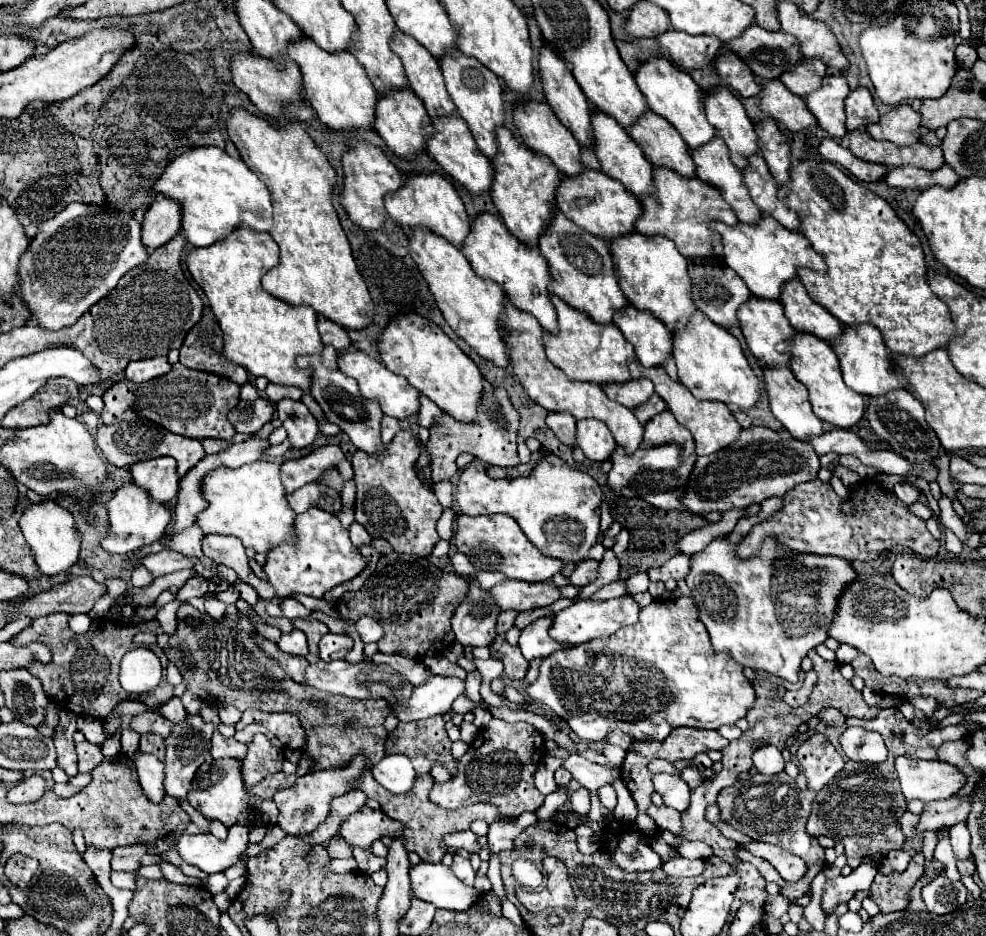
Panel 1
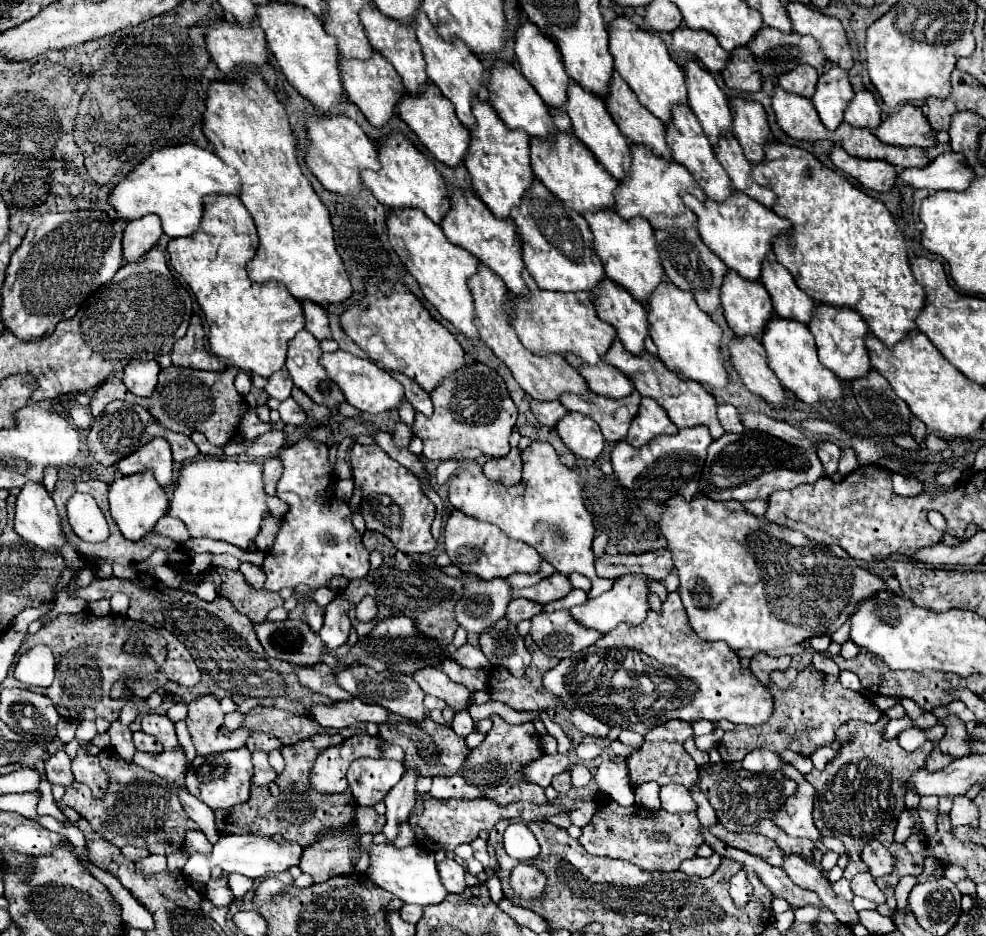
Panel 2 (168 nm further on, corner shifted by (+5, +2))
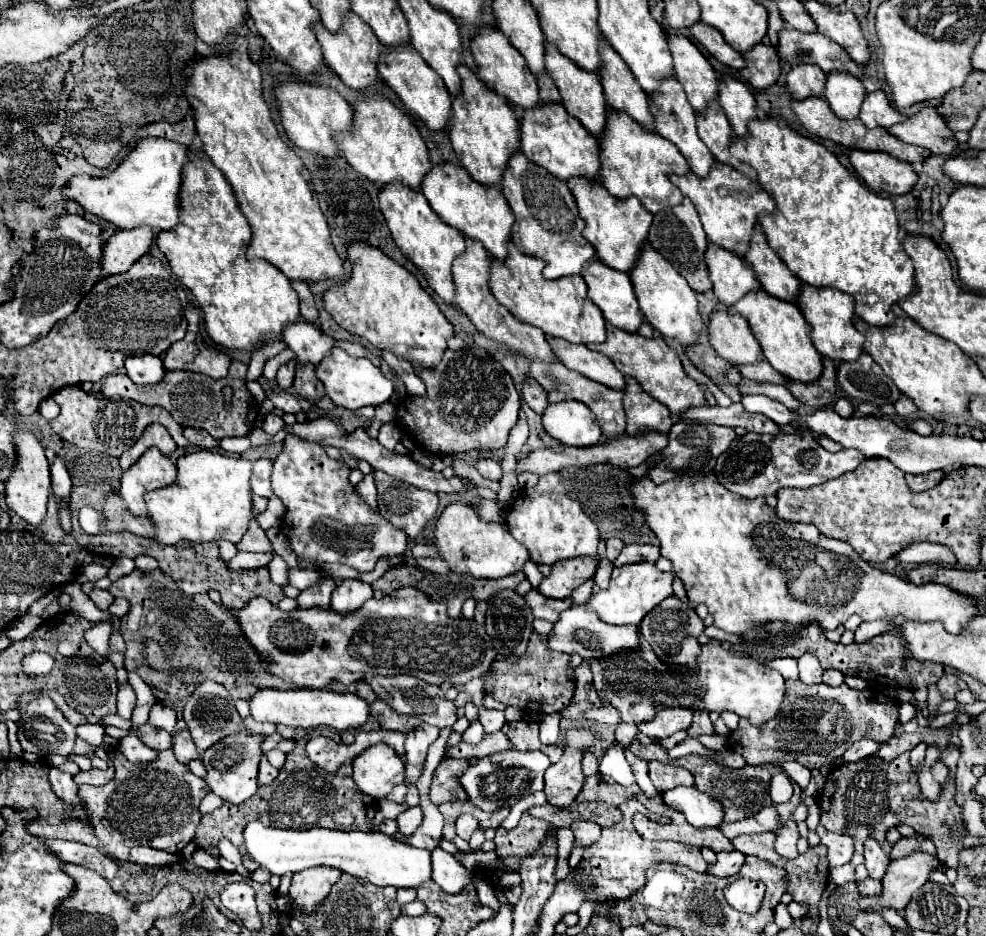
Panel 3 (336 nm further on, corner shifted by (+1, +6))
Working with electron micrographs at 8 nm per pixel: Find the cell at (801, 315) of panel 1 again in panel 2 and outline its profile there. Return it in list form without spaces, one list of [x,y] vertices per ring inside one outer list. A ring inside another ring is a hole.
[[[772,256],[764,260],[760,278],[772,298],[774,312],[778,316],[784,316],[788,320],[798,320],[802,324],[808,324],[812,320],[816,302],[796,286],[792,274],[782,264],[778,264]]]

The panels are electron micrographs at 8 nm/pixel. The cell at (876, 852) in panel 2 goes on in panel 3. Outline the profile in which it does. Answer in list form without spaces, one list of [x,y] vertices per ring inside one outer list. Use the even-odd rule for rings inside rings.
[[[868,838],[866,844],[864,844],[864,858],[866,858],[866,868],[868,868],[868,874],[870,878],[878,878],[882,880],[882,876],[886,874],[888,870],[888,864],[890,864],[890,858],[888,854],[882,850],[882,846],[878,844],[876,838]]]

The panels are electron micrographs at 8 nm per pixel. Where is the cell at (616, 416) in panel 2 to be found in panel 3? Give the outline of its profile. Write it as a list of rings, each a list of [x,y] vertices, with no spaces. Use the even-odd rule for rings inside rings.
[[[536,360],[536,362],[530,364],[530,376],[542,384],[542,388],[548,392],[550,402],[562,402],[562,400],[584,402],[596,414],[596,420],[602,428],[604,438],[612,440],[612,438],[618,438],[626,432],[626,412],[624,412],[624,406],[622,406],[622,398],[624,398],[622,390],[612,390],[612,388],[606,388],[602,384],[596,384],[596,382],[576,374],[574,370],[568,370],[560,362],[544,364],[544,362]]]

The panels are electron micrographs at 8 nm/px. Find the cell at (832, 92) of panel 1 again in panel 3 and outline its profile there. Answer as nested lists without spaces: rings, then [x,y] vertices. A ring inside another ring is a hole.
[[[834,70],[826,76],[824,98],[828,100],[832,112],[838,118],[842,118],[842,120],[858,118],[864,96],[866,96],[866,92],[864,92],[862,82],[856,76],[852,76],[850,72]]]

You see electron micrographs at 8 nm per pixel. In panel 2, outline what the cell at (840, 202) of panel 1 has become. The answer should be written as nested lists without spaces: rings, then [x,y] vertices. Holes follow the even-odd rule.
[[[772,140],[764,150],[764,160],[752,164],[752,178],[776,194],[772,210],[792,222],[790,234],[774,240],[772,252],[776,260],[794,276],[798,288],[812,300],[856,310],[868,324],[870,332],[890,348],[904,340],[904,336],[916,328],[914,318],[924,308],[924,288],[912,276],[904,236],[894,224],[888,208],[880,200],[874,200],[852,186],[842,172],[824,166],[810,152],[798,146]]]

